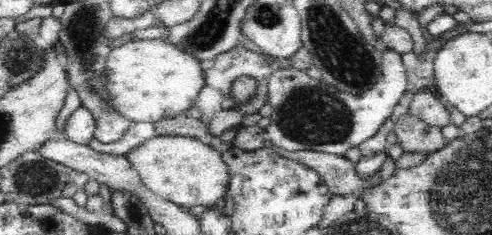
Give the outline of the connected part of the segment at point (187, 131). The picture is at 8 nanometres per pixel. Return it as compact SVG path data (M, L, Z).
M181 114L153 124L156 137L193 137L220 152L224 152L229 148L228 144L222 142L220 138L208 135L206 126L204 126L201 119L191 119L186 117L185 114Z

